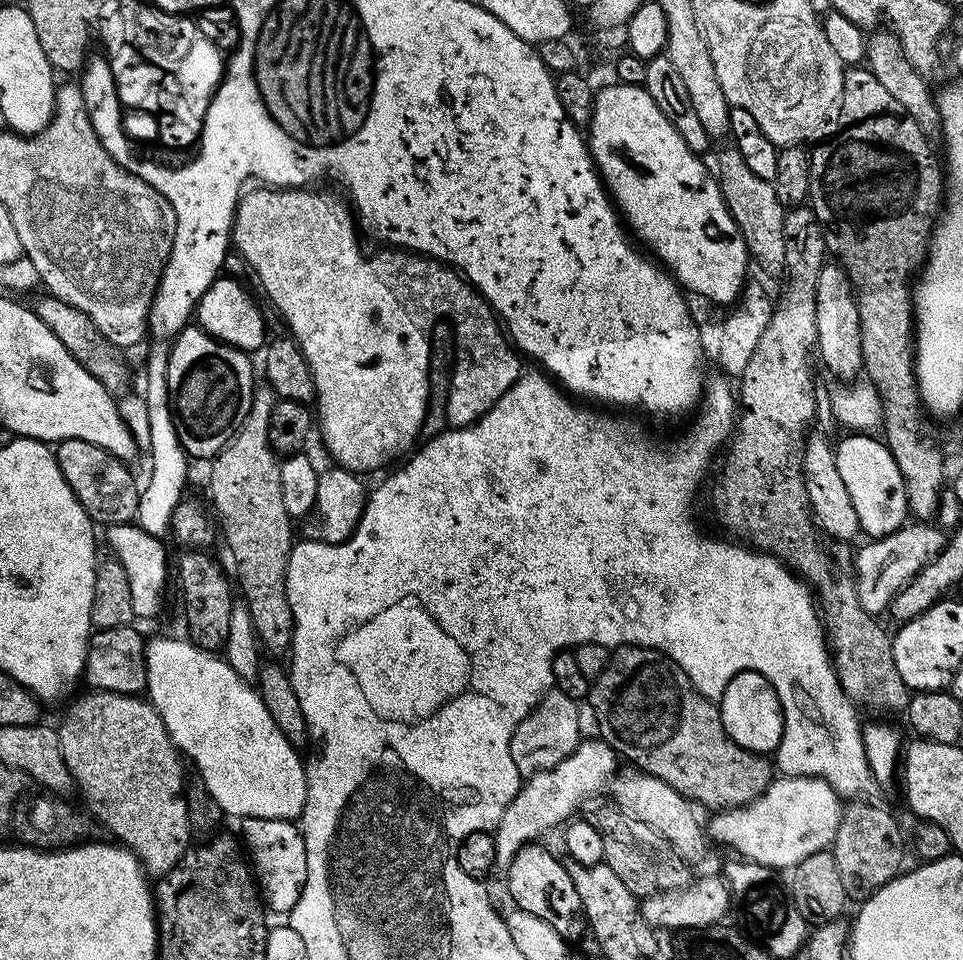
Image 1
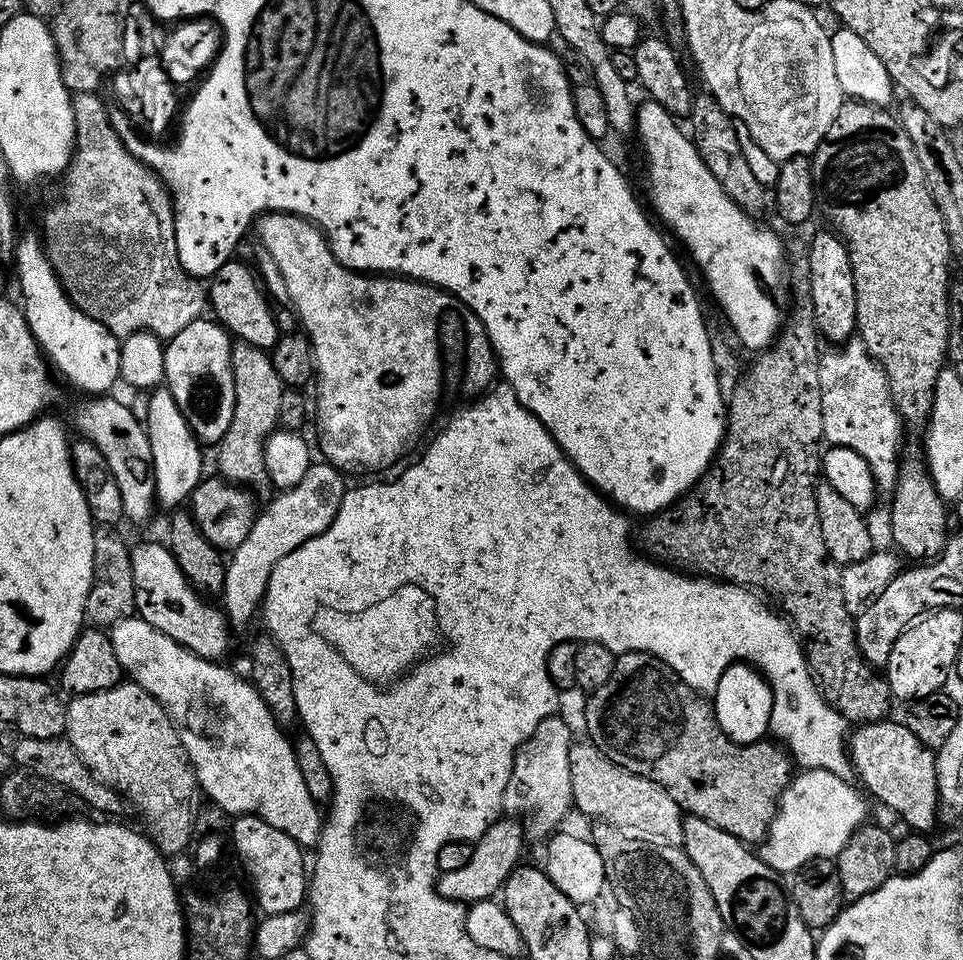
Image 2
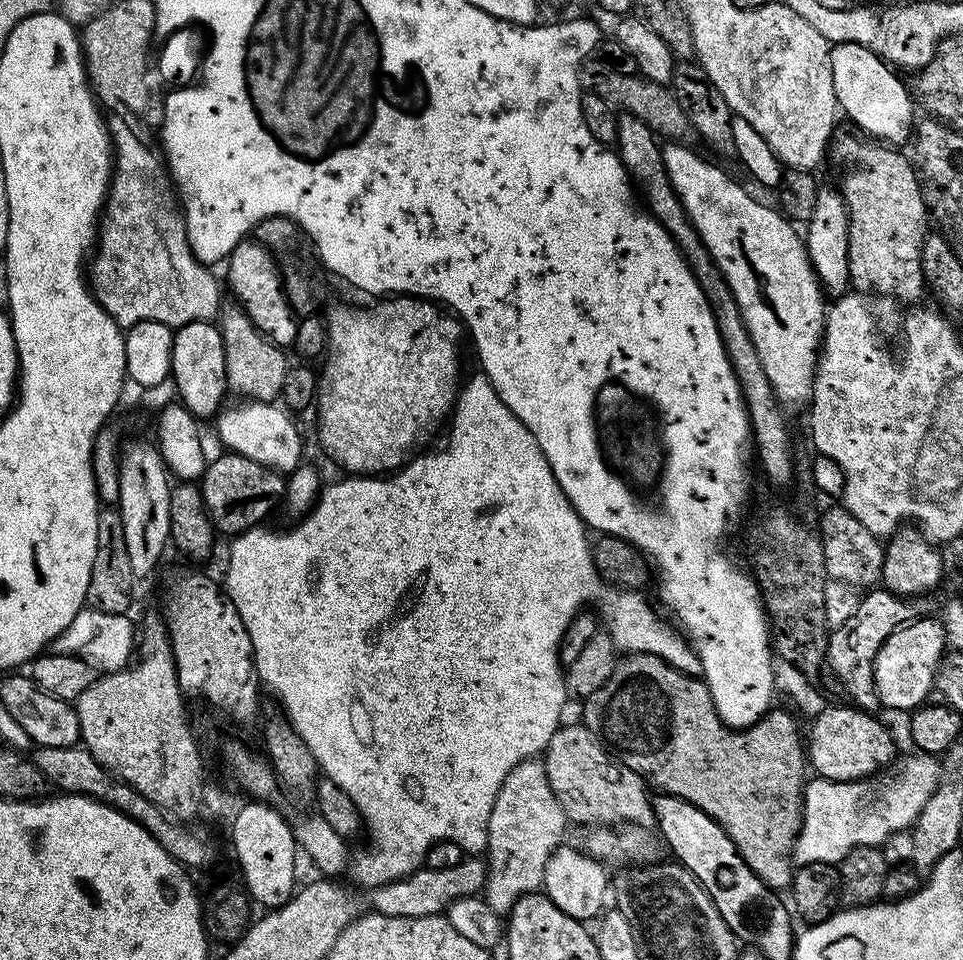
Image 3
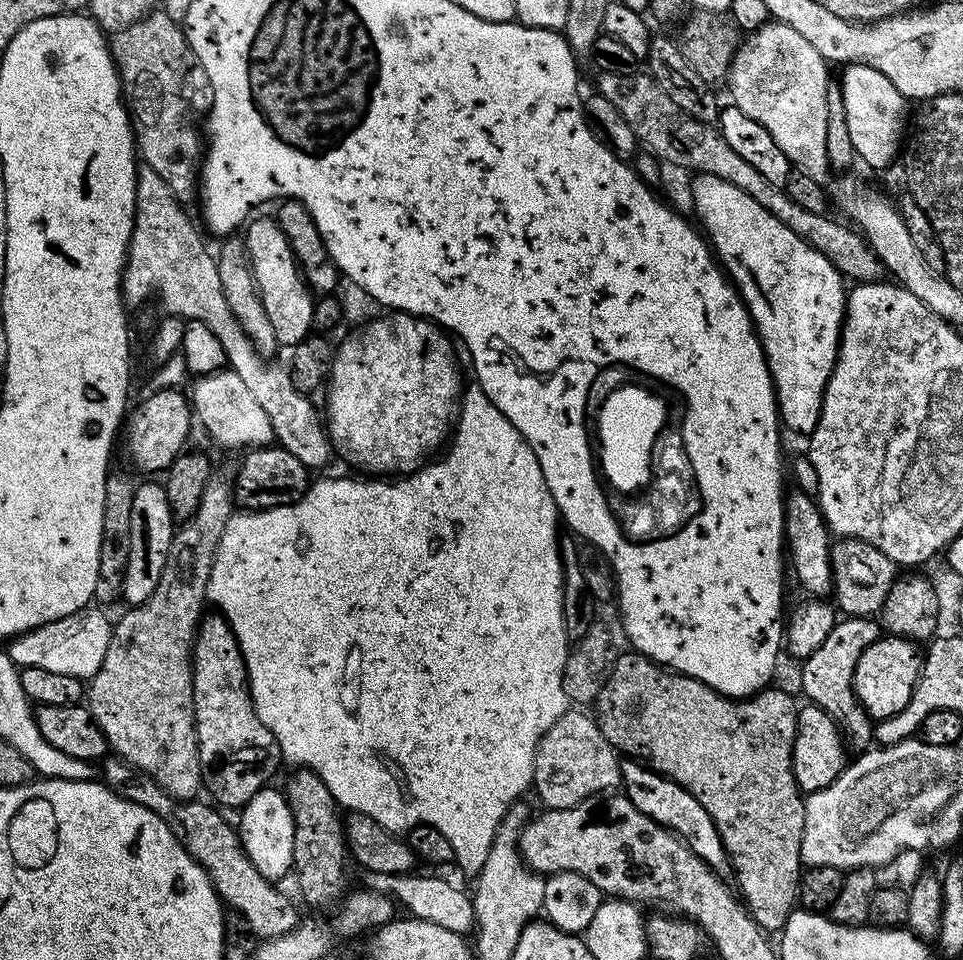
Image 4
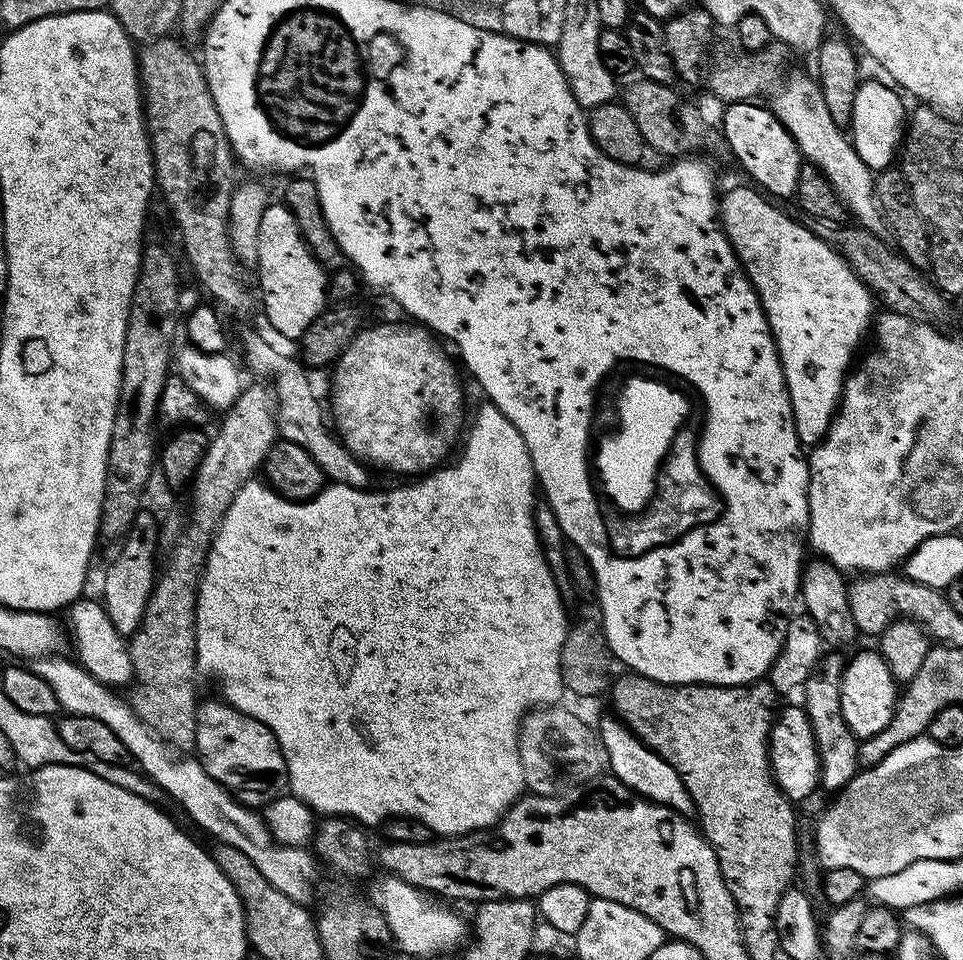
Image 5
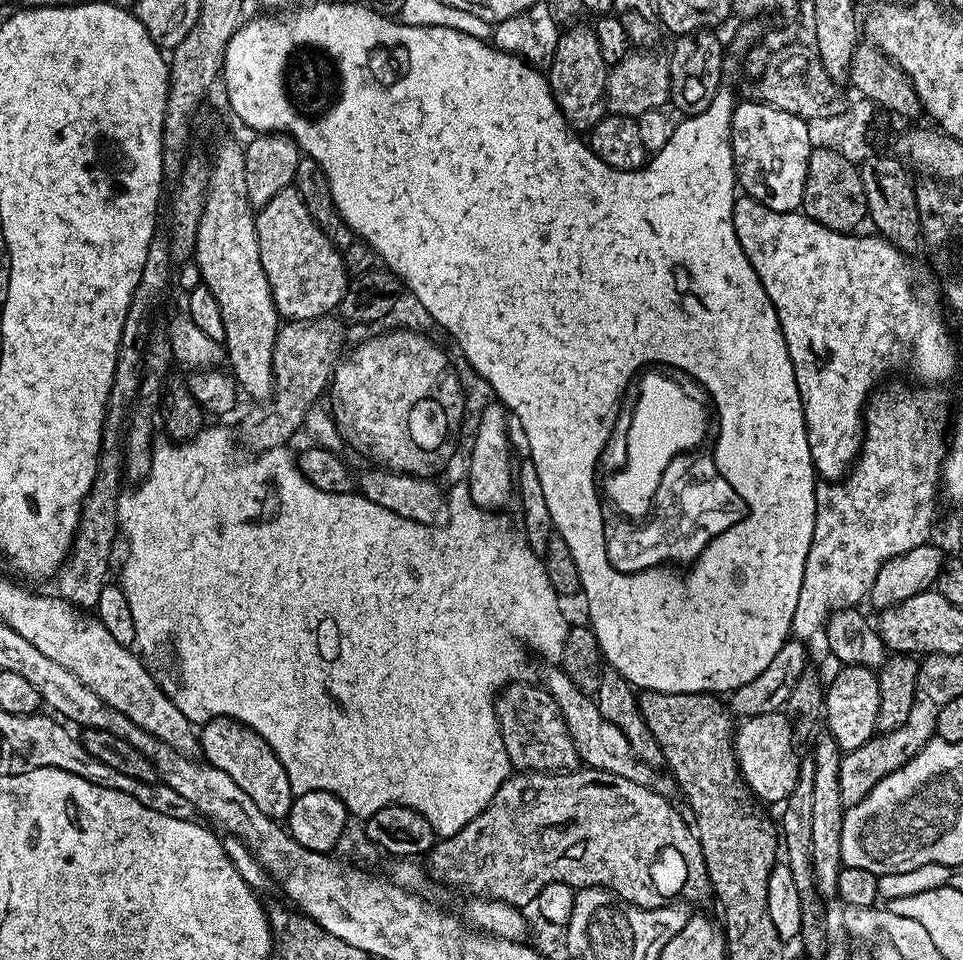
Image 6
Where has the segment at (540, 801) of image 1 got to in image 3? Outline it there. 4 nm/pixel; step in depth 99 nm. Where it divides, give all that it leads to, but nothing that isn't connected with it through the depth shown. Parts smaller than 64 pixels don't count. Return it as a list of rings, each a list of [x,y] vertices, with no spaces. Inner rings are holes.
[[[466,858],[458,862],[458,866],[450,866],[446,870],[434,870],[425,866],[408,876],[403,876],[400,880],[379,884],[377,888],[371,889],[367,893],[367,907],[383,916],[439,916],[456,900],[475,897],[483,889],[487,877],[488,869],[483,859]]]

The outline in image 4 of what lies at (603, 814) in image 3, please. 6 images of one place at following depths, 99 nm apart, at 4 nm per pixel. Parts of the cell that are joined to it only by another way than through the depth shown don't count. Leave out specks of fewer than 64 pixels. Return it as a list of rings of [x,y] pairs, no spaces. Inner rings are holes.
[[[569,710],[546,730],[538,742],[534,758],[532,782],[534,792],[540,795],[545,809],[573,808],[591,796],[611,793],[621,787],[621,757],[616,749],[606,742],[595,719],[584,710]]]

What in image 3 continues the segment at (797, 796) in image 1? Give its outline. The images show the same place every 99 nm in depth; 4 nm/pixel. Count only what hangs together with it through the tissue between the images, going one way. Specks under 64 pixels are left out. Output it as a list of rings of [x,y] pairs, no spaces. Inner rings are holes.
[[[927,754],[911,755],[904,757],[901,755],[887,769],[888,776],[880,774],[875,778],[851,780],[850,782],[809,779],[804,790],[804,821],[800,823],[800,834],[796,838],[795,863],[797,865],[813,864],[814,862],[836,864],[843,860],[846,854],[850,854],[853,848],[875,848],[883,845],[884,840],[890,838],[895,832],[911,829],[912,825],[916,823],[922,806],[926,806],[930,794],[934,794],[934,790],[940,785],[942,775],[939,764],[941,761],[937,757]]]

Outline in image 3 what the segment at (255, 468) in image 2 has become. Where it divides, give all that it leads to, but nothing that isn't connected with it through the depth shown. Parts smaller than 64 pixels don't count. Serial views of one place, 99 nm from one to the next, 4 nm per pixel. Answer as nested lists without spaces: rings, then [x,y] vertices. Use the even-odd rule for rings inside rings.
[[[221,299],[218,313],[218,327],[222,334],[222,346],[226,358],[226,378],[228,388],[236,391],[245,401],[275,401],[282,390],[282,382],[286,382],[286,374],[290,367],[288,352],[272,341],[272,337],[258,330],[254,322],[250,322],[250,314],[242,310],[237,300]]]

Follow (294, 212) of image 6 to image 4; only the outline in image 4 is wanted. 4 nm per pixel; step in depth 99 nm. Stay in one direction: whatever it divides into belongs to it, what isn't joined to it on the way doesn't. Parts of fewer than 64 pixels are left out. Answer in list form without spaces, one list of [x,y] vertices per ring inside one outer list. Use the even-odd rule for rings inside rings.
[[[271,215],[255,220],[247,225],[248,233],[243,233],[242,239],[252,263],[262,306],[266,306],[266,315],[274,325],[274,334],[280,339],[281,345],[291,346],[305,340],[313,331],[314,296],[296,266],[296,256],[280,225]]]

